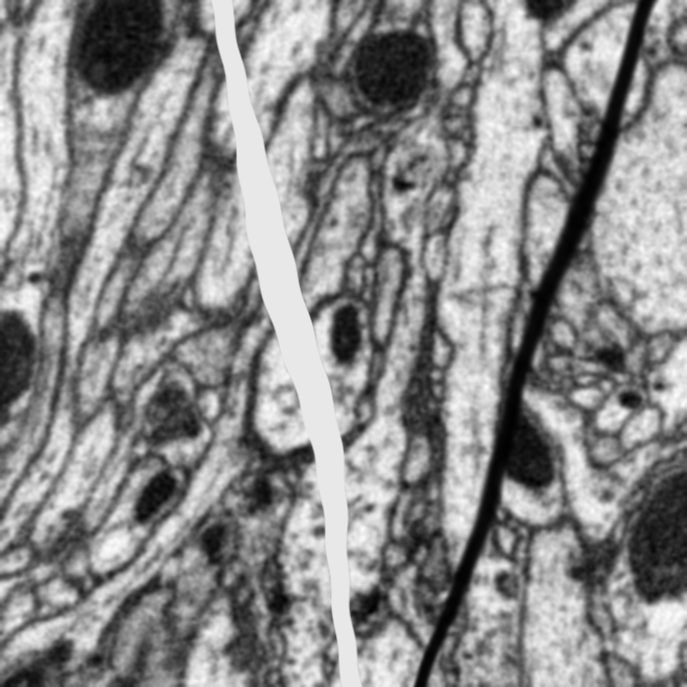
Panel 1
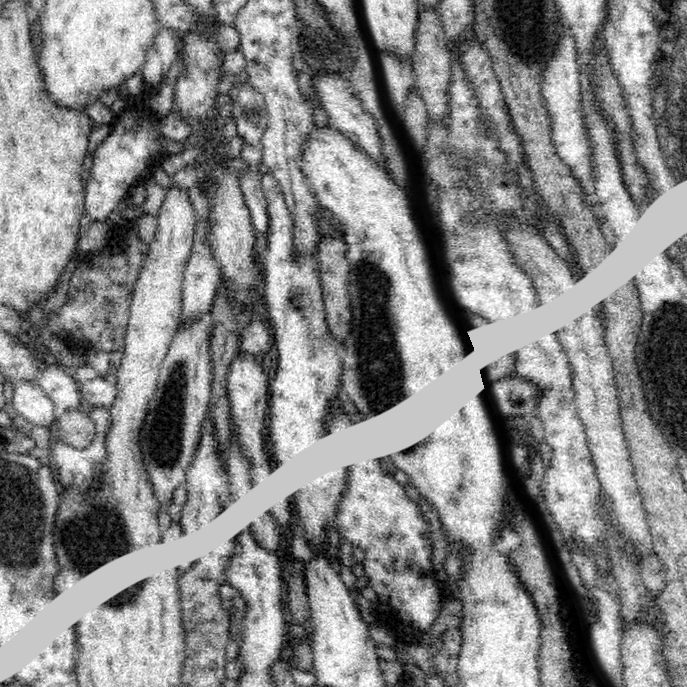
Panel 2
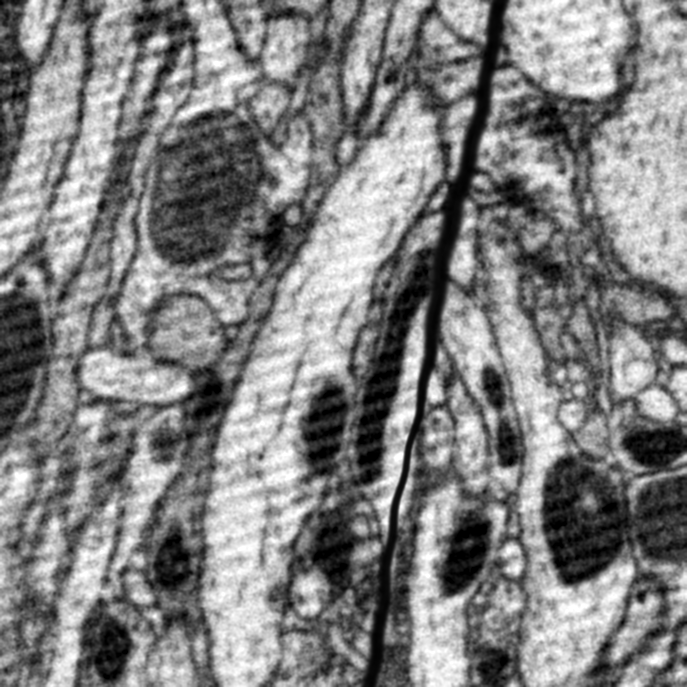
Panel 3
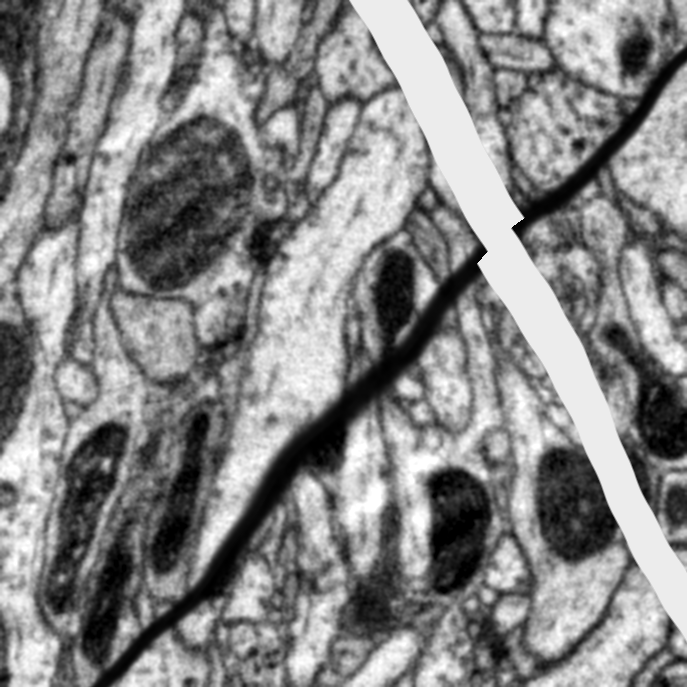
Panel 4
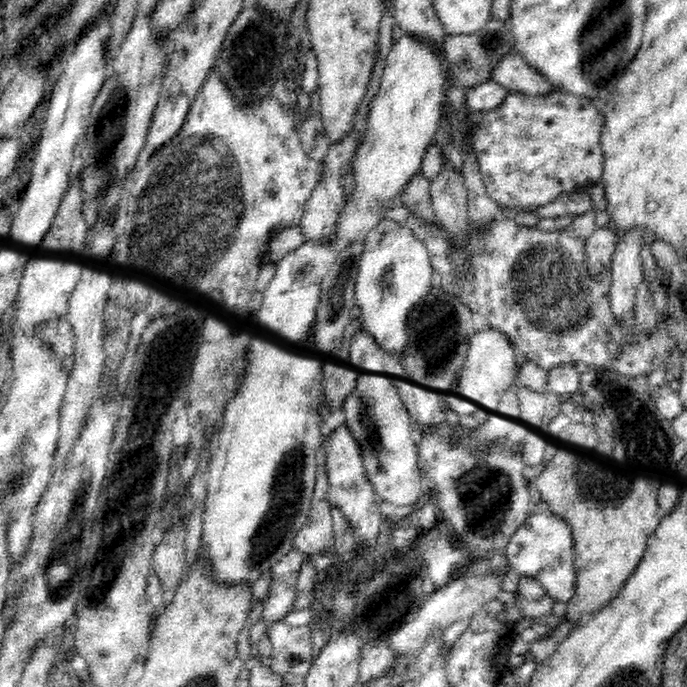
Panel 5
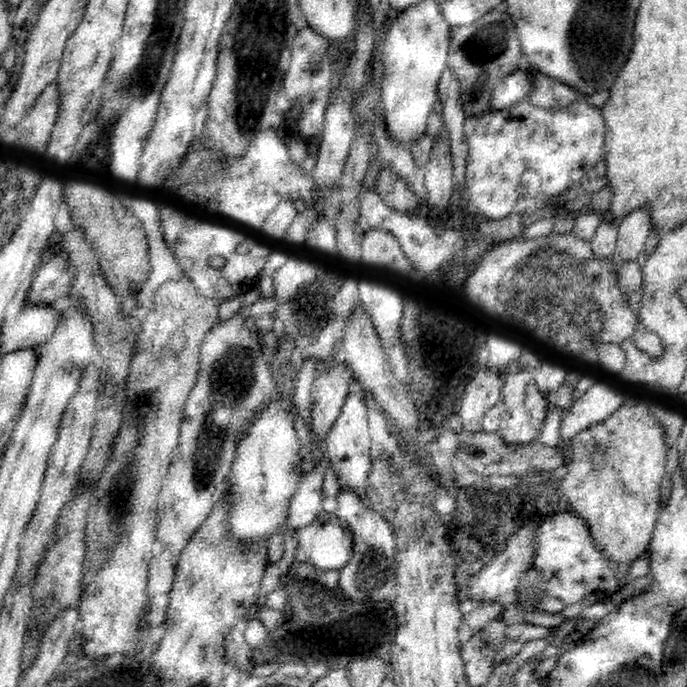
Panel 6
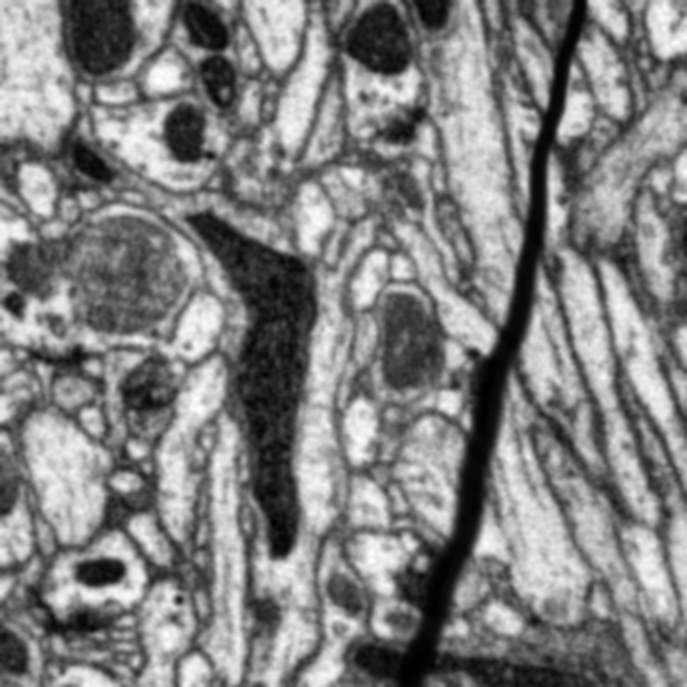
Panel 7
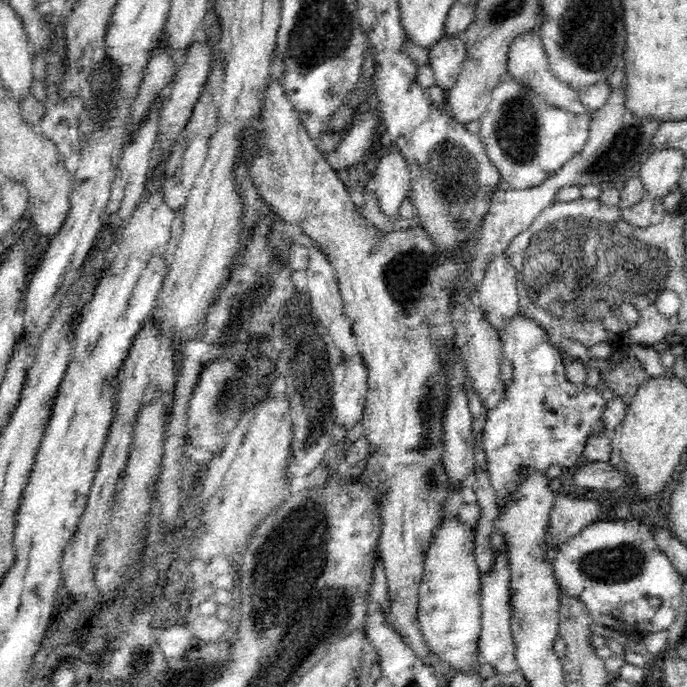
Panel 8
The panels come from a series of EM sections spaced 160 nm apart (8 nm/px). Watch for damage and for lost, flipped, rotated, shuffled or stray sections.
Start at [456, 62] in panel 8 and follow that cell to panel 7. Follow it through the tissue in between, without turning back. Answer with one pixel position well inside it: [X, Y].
[248, 110]

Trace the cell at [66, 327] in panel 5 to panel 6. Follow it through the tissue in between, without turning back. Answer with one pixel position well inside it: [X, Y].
[34, 326]

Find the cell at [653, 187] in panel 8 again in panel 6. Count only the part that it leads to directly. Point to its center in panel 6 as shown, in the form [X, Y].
[634, 231]

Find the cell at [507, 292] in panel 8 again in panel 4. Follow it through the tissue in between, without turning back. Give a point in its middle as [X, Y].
[442, 357]

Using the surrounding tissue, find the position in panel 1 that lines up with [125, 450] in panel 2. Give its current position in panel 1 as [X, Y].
[556, 460]

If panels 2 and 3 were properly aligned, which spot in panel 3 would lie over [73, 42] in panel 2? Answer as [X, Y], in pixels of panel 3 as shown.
[600, 61]

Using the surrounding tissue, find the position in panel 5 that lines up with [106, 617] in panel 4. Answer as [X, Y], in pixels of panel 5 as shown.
[108, 588]

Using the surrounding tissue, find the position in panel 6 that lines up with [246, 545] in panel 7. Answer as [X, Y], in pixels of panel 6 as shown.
[458, 532]

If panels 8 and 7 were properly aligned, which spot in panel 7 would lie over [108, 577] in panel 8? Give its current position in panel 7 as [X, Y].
[559, 573]

